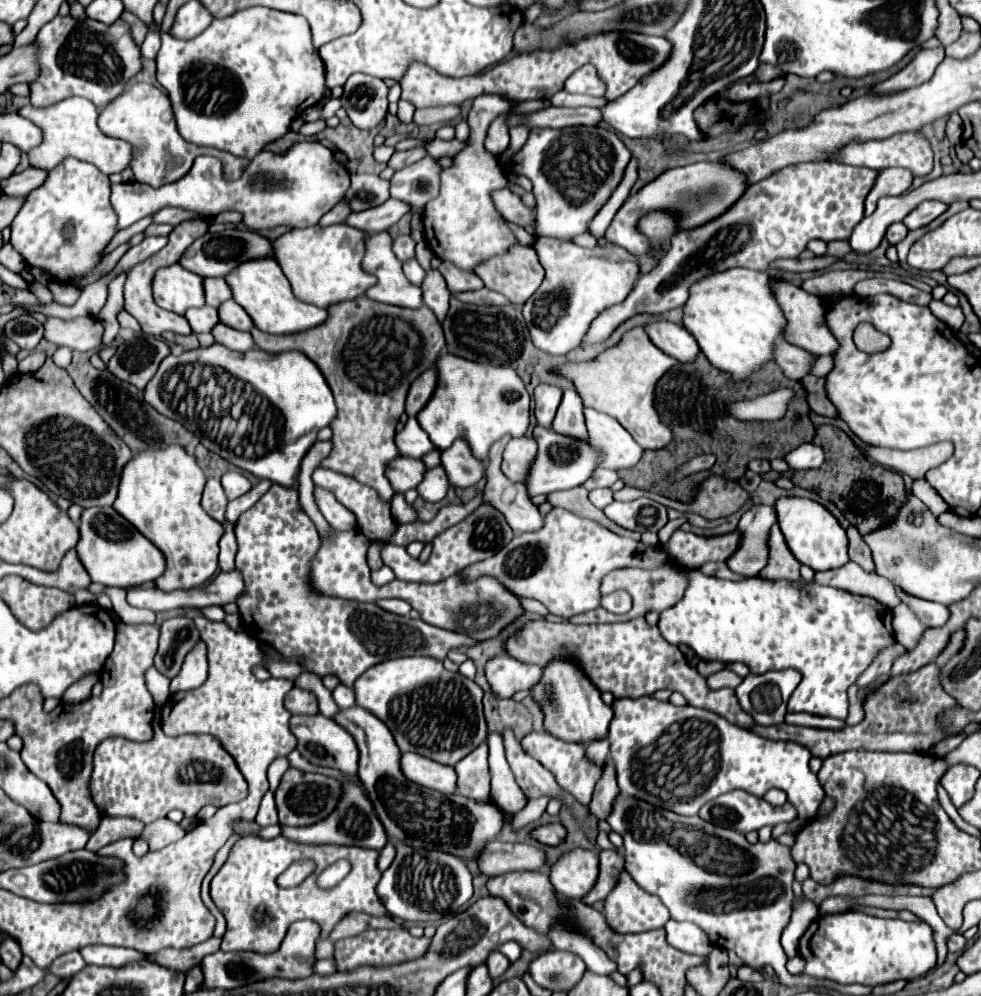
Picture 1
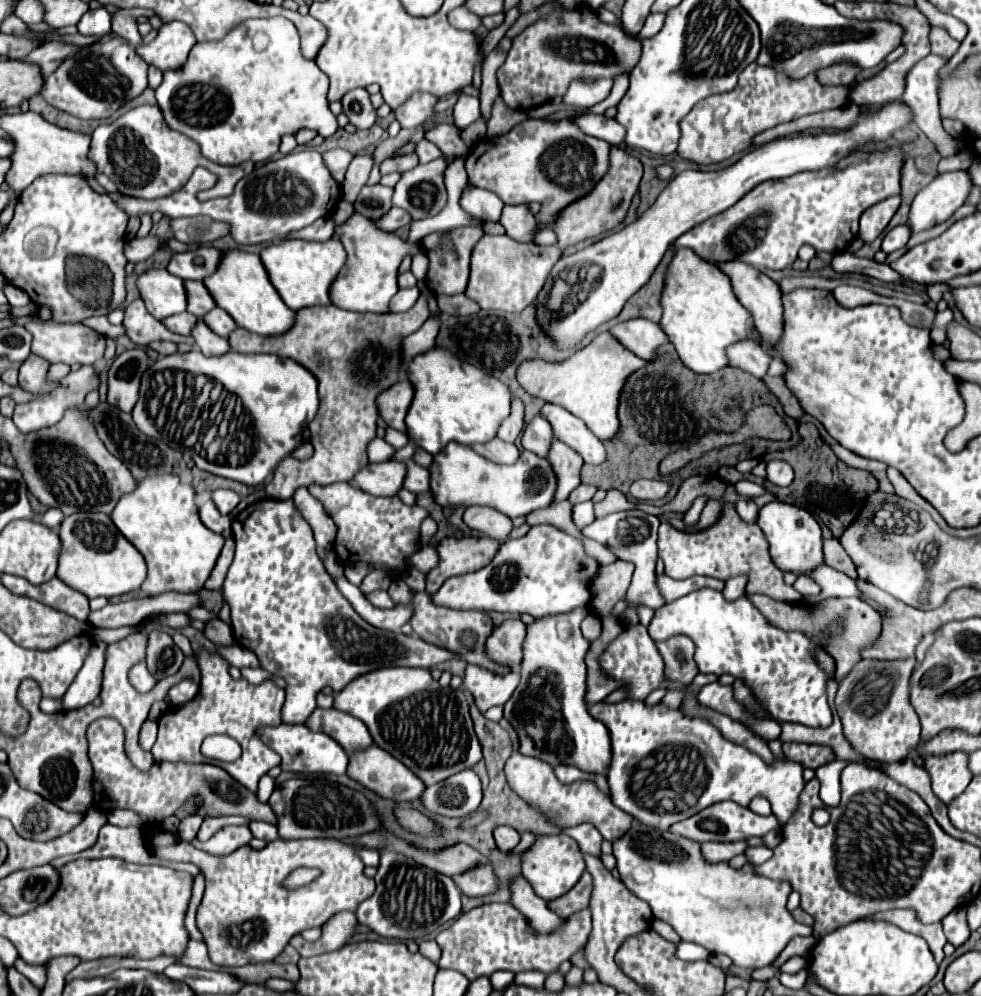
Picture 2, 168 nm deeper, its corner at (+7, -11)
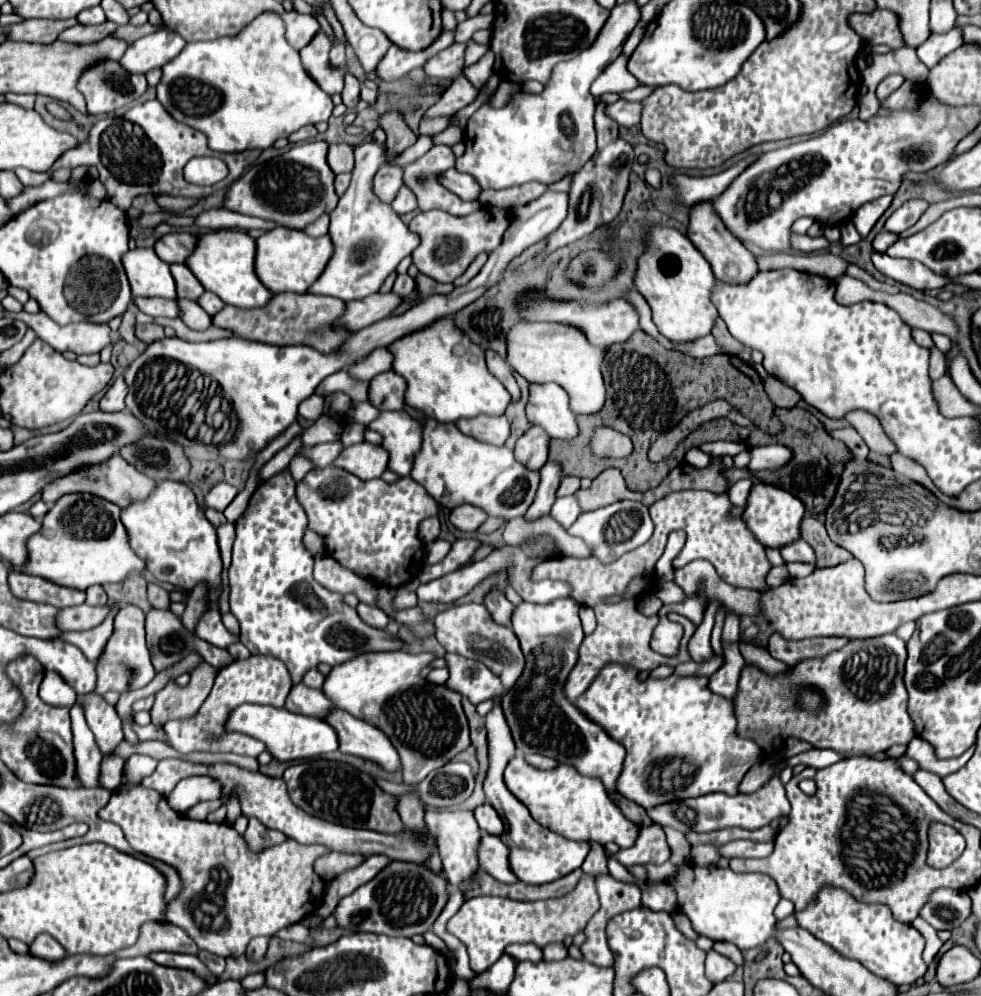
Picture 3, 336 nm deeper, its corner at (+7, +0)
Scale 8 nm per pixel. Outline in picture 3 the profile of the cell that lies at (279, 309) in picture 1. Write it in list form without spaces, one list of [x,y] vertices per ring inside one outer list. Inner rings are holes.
[[[211,231],[199,235],[199,245],[185,265],[189,265],[201,285],[215,293],[223,303],[241,309],[257,309],[267,305],[273,293],[259,281],[255,273],[255,251],[255,239],[251,239],[245,231]]]

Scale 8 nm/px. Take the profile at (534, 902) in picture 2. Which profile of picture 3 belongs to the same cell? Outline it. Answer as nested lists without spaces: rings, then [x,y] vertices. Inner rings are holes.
[[[489,833],[483,835],[479,845],[479,865],[481,871],[487,871],[491,877],[495,877],[501,883],[513,885],[519,881],[511,871],[509,847],[501,841],[501,837],[493,837]]]

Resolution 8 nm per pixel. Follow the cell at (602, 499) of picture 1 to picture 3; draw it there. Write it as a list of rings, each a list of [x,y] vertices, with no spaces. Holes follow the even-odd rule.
[[[569,495],[569,497],[561,497],[555,501],[553,509],[551,509],[551,515],[567,529],[571,527],[571,523],[579,517],[581,513],[581,507],[577,505],[577,497],[575,495]]]

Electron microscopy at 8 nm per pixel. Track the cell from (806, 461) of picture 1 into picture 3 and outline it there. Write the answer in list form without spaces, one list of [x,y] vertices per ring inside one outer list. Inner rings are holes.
[[[783,445],[751,447],[749,469],[751,471],[761,471],[761,469],[773,471],[773,469],[781,469],[781,465],[785,465],[785,461],[789,461],[789,457],[791,457],[791,453]]]

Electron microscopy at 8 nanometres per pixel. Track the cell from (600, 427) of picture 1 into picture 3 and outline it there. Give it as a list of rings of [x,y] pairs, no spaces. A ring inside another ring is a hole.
[[[533,383],[529,387],[527,417],[541,425],[553,439],[575,439],[579,435],[577,415],[569,409],[569,395],[557,383]]]

